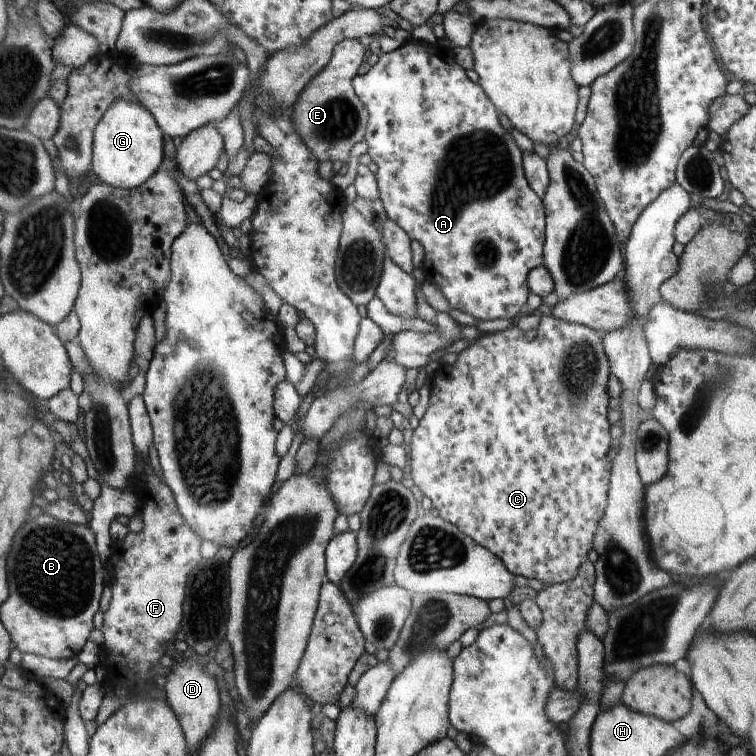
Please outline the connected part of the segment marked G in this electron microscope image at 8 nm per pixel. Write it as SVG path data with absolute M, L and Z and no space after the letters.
M130 99L113 102L93 130L91 168L100 181L132 190L163 168L164 134L153 113Z

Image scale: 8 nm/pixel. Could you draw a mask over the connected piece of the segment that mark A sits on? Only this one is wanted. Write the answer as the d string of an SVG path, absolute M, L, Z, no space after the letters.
M412 40L397 49L382 53L372 68L357 74L352 81L356 96L369 112L365 141L367 153L377 164L375 177L379 199L383 202L387 216L406 232L411 240L418 240L424 247L423 272L428 282L435 284L446 297L451 308L461 310L476 319L508 318L515 321L526 311L529 286L527 276L530 270L543 264L543 246L545 243L545 208L542 199L528 184L523 169L522 152L509 131L500 125L499 114L490 102L484 89L472 82L466 71L456 63L452 48L436 42L434 44Z

